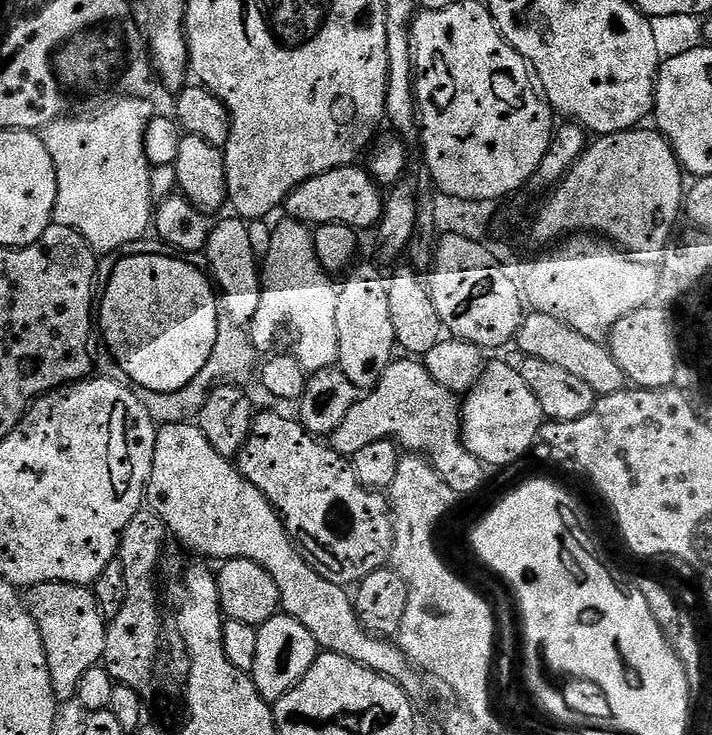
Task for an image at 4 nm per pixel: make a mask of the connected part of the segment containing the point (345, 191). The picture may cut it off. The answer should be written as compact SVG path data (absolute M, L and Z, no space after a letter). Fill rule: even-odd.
M357 166L335 168L334 170L318 174L314 178L310 178L306 182L299 184L287 198L287 215L291 217L291 219L298 220L301 224L307 224L309 226L342 223L355 230L362 230L362 228L375 229L380 223L380 215L384 213L385 197L382 195L381 189L378 187L376 181L369 176L368 172L365 171L363 167L356 167Z

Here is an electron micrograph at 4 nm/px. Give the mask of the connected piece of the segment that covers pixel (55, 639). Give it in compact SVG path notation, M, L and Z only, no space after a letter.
M38 584L35 588L31 589L30 596L32 596L32 604L30 600L30 611L32 613L32 617L36 619L38 630L42 634L44 649L48 655L48 670L52 675L52 685L54 686L57 697L59 697L61 701L68 699L71 701L73 697L75 697L76 688L82 682L84 675L86 675L90 669L97 667L97 665L99 665L104 659L104 647L106 646L106 634L108 633L108 629L106 627L106 619L100 612L99 606L96 604L96 598L93 589L88 586L81 586L79 584Z

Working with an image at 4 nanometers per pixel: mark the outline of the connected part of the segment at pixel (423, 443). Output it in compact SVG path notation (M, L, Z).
M416 358L393 359L381 380L373 386L367 394L361 395L356 405L346 414L342 426L334 430L330 437L330 446L340 456L351 458L358 454L358 450L366 450L379 440L393 440L401 449L409 453L427 454L431 464L438 474L447 482L457 494L476 492L484 480L485 465L468 452L462 439L462 400L457 393L451 392L445 386L440 386L424 368L423 363Z

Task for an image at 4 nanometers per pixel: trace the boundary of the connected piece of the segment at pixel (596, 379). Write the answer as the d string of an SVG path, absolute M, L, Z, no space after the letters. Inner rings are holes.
M532 310L525 315L524 321L520 324L516 346L524 352L522 354L525 357L538 358L540 361L553 363L554 366L569 371L590 386L599 397L623 391L626 377L611 351L603 343L578 334L578 330L566 326L549 312Z

